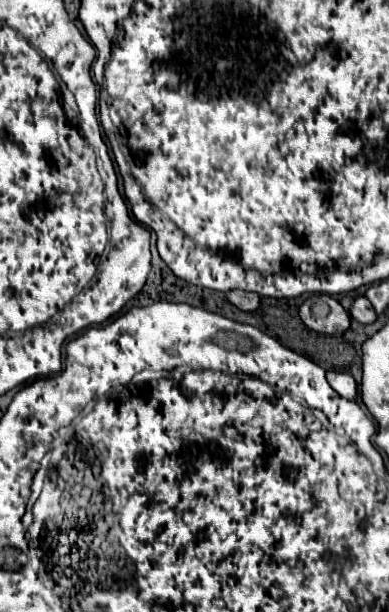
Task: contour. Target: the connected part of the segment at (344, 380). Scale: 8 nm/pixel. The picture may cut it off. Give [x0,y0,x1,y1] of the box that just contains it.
[327,371,357,399]

